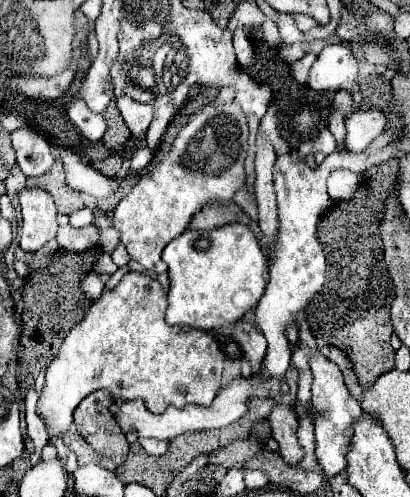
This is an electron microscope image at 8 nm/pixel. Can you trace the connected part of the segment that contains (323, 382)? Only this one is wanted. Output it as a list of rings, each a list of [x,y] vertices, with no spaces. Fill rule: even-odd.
[[[322,353],[312,357],[310,369],[314,375],[312,383],[312,399],[310,399],[310,413],[314,415],[314,433],[316,433],[316,455],[320,461],[320,467],[324,469],[326,477],[332,477],[346,467],[346,453],[352,441],[354,421],[364,413],[360,403],[348,393],[340,369],[328,361]]]

